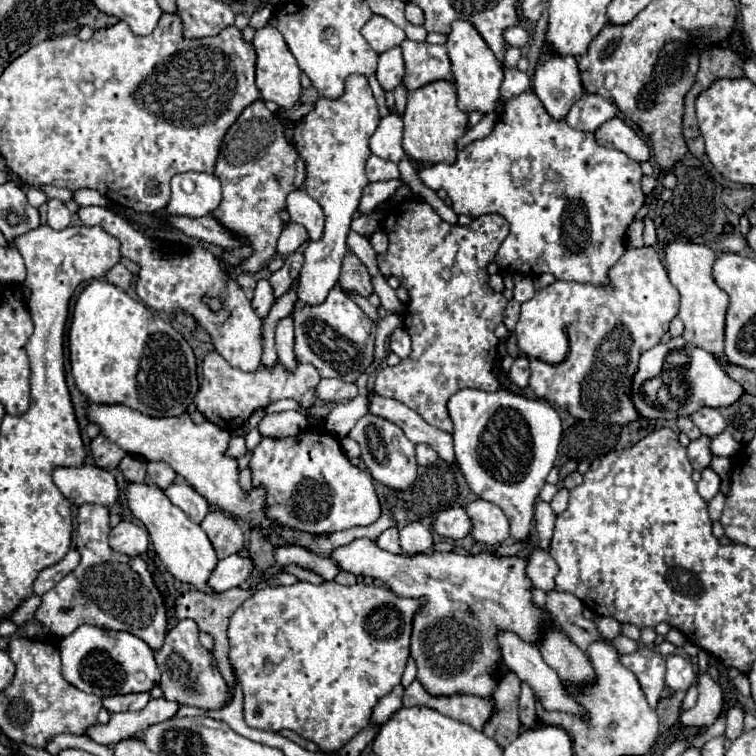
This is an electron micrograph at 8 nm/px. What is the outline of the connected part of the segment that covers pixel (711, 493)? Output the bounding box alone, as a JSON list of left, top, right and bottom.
[698,466,720,500]

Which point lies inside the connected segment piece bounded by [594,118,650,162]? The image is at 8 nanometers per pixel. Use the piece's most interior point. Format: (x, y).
(615, 133)

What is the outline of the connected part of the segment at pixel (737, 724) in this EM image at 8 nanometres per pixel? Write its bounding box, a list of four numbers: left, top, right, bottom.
[726,706,744,740]

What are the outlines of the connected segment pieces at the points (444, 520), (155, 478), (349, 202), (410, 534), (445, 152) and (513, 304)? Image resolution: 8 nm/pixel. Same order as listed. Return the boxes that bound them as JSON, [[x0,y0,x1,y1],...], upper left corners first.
[[434,508,472,538],[148,462,176,488],[292,74,380,304],[400,522,432,554],[404,82,468,162],[504,300,520,336]]

